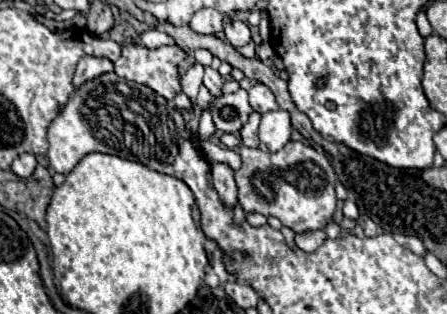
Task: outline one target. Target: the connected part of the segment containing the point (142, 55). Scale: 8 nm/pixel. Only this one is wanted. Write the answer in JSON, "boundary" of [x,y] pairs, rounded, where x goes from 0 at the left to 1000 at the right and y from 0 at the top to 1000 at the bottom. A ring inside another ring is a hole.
{"boundary":[[[293,140],[275,153],[271,185],[257,197],[257,236],[293,261],[333,274],[338,287],[387,325],[391,299],[405,293],[396,210],[414,178],[418,166],[400,146],[333,159],[315,140]]]}

